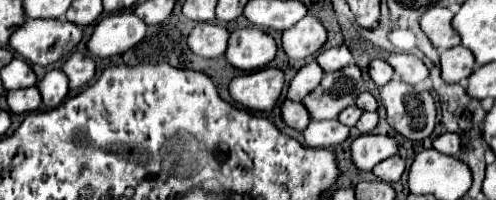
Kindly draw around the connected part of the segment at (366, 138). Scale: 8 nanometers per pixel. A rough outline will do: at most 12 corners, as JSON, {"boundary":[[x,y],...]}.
{"boundary":[[361,135],[351,145],[353,163],[371,171],[397,155],[393,135]]}

